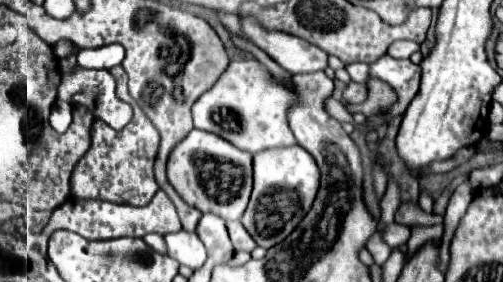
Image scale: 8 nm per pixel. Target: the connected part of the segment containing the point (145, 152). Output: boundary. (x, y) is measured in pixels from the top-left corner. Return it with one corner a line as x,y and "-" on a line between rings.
114,66
110,68
110,74
116,78
118,98
134,108
134,118
122,130
114,130
102,120
96,120
92,124
92,146
76,164
70,180
72,196
84,200
98,198
108,202
124,202
132,206
146,206
146,202
150,202
152,196
158,192
158,182
154,178
154,160
158,154
160,136
150,118
146,118
142,108
138,108
138,104
134,104
134,98
128,94
128,76
124,68

